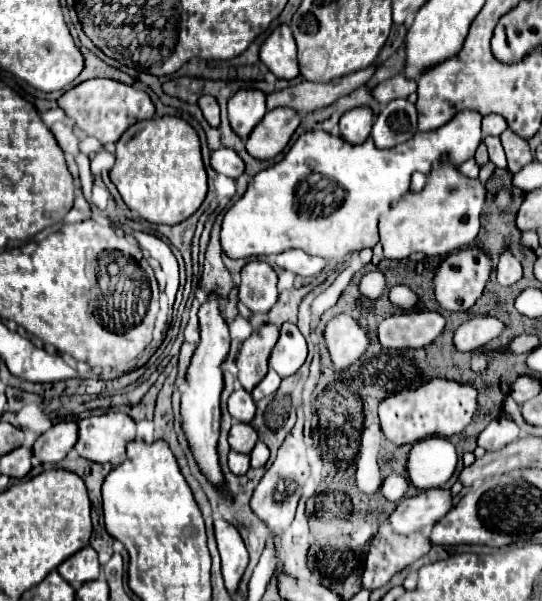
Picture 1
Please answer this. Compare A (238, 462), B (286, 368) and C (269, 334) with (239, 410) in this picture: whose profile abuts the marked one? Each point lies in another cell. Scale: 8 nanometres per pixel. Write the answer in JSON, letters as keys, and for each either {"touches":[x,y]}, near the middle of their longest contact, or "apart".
{"A":"apart","B":"apart","C":{"touches":[244,389]}}

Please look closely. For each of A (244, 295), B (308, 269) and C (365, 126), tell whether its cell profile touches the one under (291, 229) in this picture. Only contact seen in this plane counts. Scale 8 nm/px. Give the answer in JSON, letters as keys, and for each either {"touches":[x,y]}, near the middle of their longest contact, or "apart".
{"A":{"touches":[254,259]},"B":{"touches":[299,249]},"C":{"touches":[350,143]}}

